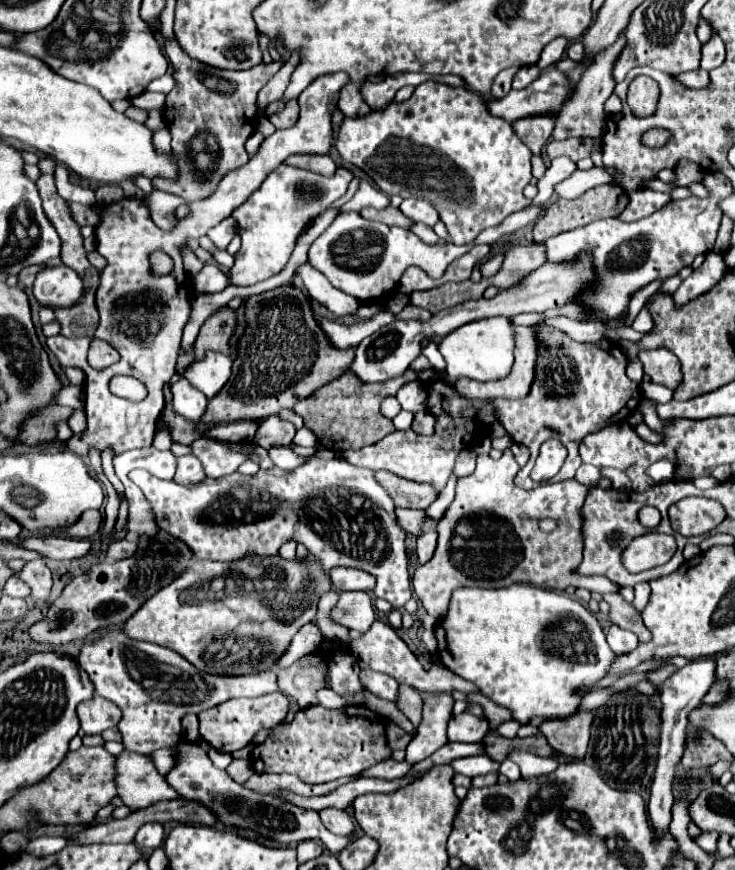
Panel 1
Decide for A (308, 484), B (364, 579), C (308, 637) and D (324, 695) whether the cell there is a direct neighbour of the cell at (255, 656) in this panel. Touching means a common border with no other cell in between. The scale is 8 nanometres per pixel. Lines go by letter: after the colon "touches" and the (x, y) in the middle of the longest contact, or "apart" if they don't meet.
A: touches (226, 560)
B: touches (331, 580)
C: touches (290, 642)
D: apart

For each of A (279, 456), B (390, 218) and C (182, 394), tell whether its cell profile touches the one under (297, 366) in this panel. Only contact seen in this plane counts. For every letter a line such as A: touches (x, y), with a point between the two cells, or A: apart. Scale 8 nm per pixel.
A: apart
B: apart
C: touches (204, 414)

